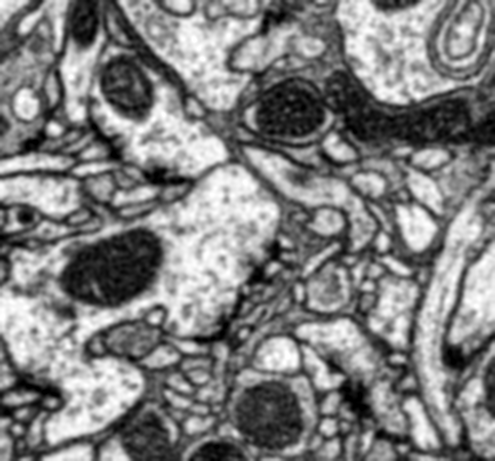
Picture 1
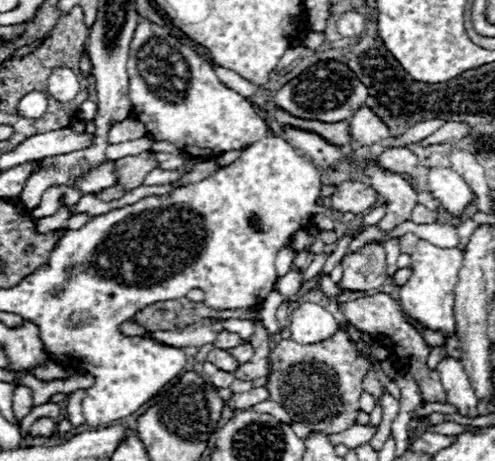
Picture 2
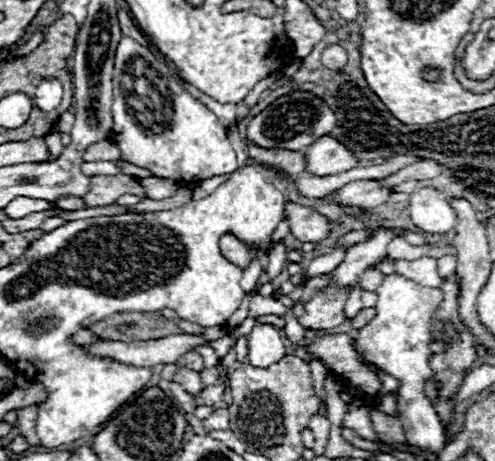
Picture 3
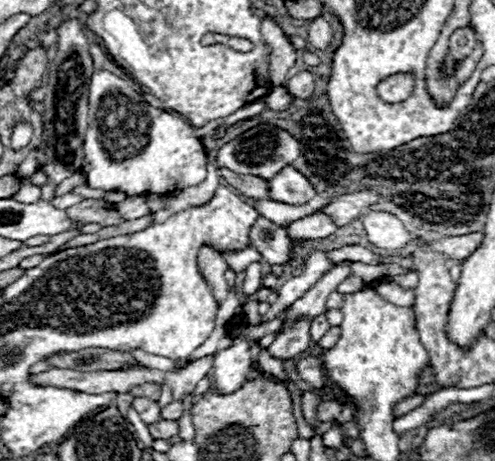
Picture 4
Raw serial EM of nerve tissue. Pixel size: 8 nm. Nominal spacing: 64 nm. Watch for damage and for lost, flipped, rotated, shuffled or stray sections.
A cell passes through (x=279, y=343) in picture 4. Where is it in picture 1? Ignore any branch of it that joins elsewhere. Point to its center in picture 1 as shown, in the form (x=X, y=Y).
(x=328, y=292)

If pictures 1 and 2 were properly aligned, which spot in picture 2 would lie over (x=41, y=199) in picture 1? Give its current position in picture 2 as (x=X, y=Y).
(x=77, y=178)

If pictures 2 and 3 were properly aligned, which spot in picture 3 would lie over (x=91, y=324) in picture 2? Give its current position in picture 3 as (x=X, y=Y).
(x=56, y=326)

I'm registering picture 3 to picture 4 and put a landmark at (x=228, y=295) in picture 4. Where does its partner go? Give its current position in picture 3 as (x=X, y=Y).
(x=255, y=270)

